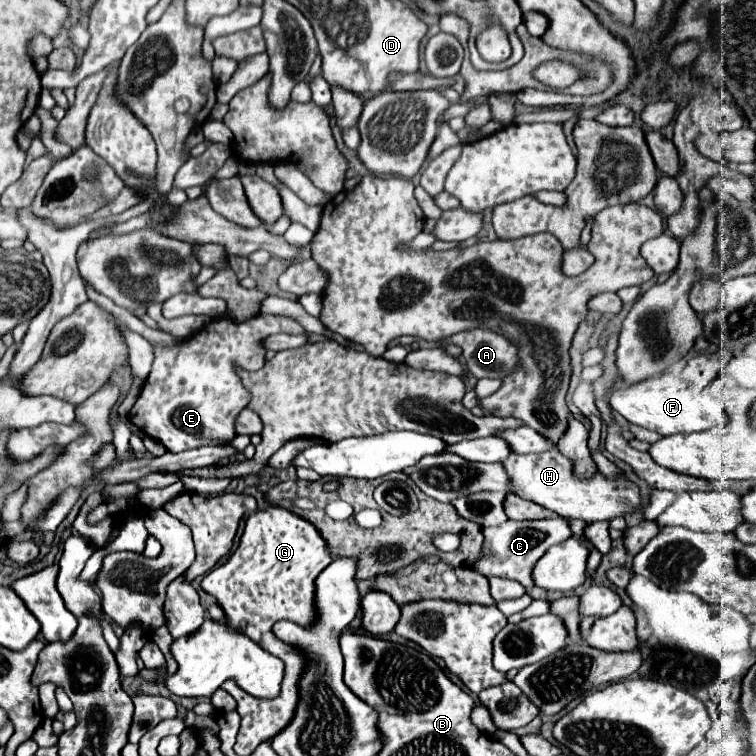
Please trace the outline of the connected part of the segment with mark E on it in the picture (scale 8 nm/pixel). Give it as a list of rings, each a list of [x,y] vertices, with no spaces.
[[[258,313],[240,325],[224,317],[224,319],[210,321],[200,333],[196,333],[190,339],[184,339],[182,343],[176,343],[170,347],[154,347],[154,355],[156,355],[154,369],[150,371],[140,397],[136,399],[134,407],[128,413],[132,425],[136,425],[146,435],[160,441],[172,453],[180,453],[180,451],[196,449],[204,445],[222,445],[234,439],[236,437],[234,421],[238,413],[248,405],[248,391],[244,389],[236,373],[236,367],[260,369],[264,365],[264,353],[266,353],[266,349],[262,347],[262,341],[264,337],[274,333],[298,335],[298,333],[304,333],[304,327],[298,321],[284,315]]]

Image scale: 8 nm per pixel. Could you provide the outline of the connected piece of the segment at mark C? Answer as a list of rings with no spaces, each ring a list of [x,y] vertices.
[[[552,517],[552,519],[540,519],[540,521],[506,521],[498,527],[484,529],[484,555],[474,565],[476,571],[484,573],[486,577],[498,575],[508,579],[520,579],[524,587],[534,587],[532,569],[536,561],[556,543],[566,541],[572,535],[570,523],[566,517]]]

